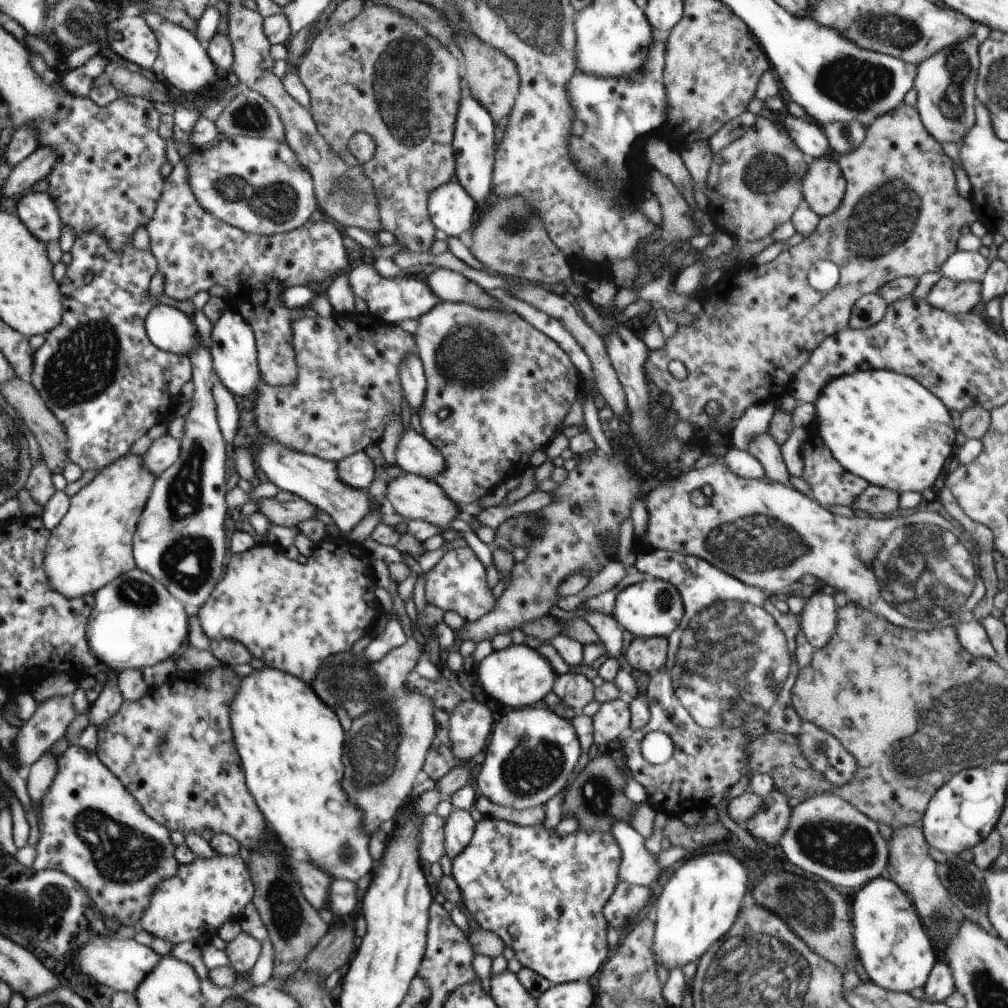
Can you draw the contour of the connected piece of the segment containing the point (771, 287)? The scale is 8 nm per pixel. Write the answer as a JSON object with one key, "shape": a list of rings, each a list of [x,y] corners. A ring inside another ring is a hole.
{"shape":[[[902,102],[896,110],[886,112],[882,116],[874,118],[872,124],[868,124],[865,127],[864,142],[854,152],[848,152],[848,154],[842,154],[837,157],[840,170],[846,181],[846,190],[843,202],[836,208],[836,212],[832,212],[828,216],[822,216],[818,226],[816,226],[816,230],[810,236],[805,237],[802,242],[790,247],[788,250],[783,250],[770,262],[755,265],[750,271],[740,269],[738,263],[724,270],[722,278],[716,284],[716,291],[706,294],[706,302],[702,306],[702,311],[696,315],[698,320],[695,318],[695,321],[690,324],[678,325],[676,334],[665,339],[665,345],[662,349],[649,350],[648,352],[650,356],[648,356],[646,364],[644,364],[644,374],[646,374],[648,382],[653,382],[659,390],[666,392],[666,394],[672,397],[670,410],[675,411],[678,420],[692,424],[692,436],[690,436],[688,445],[698,445],[703,455],[711,455],[715,446],[731,444],[730,430],[735,427],[735,424],[744,416],[744,412],[748,408],[766,401],[775,403],[779,397],[790,394],[792,383],[794,378],[796,378],[796,374],[798,374],[798,370],[808,362],[812,352],[824,342],[825,337],[834,336],[834,334],[849,327],[852,307],[861,296],[868,293],[878,293],[878,290],[883,288],[884,284],[888,284],[888,282],[892,282],[892,280],[897,278],[908,277],[918,279],[922,274],[926,274],[926,272],[940,271],[940,267],[957,251],[957,242],[961,236],[960,230],[962,226],[966,226],[966,224],[972,225],[973,222],[978,220],[970,199],[965,199],[958,193],[952,160],[946,155],[942,145],[937,140],[934,140],[934,137],[926,130],[918,110],[913,106]],[[821,260],[830,260],[839,268],[838,284],[832,290],[828,290],[828,292],[814,290],[808,282],[808,271],[812,268],[812,265]],[[672,360],[680,360],[684,364],[687,370],[686,379],[678,380],[670,373],[668,364]],[[710,401],[719,402],[722,412],[718,416],[710,417],[705,412],[705,406]]]}

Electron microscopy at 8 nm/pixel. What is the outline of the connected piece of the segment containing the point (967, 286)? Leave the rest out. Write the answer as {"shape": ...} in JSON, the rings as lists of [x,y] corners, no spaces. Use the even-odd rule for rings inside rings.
{"shape":[[[942,277],[940,282],[936,282],[925,300],[944,312],[950,314],[966,314],[971,312],[982,302],[980,294],[982,290],[981,282],[956,282],[950,278]]]}

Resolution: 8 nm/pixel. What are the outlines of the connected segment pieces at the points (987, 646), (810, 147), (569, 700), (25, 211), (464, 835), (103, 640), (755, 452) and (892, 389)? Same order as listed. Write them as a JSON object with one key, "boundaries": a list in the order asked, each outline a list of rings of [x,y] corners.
{"boundaries":[[[[973,618],[970,622],[955,626],[958,642],[974,657],[993,661],[996,656],[994,646],[982,626],[982,621]]],[[[788,115],[784,128],[792,142],[809,158],[824,158],[832,155],[825,131],[817,124],[806,122],[802,117]]],[[[574,672],[559,675],[552,691],[565,707],[582,712],[593,701],[595,687],[584,674]]],[[[33,191],[17,198],[17,212],[20,220],[44,244],[59,240],[62,226],[60,212],[48,192]]],[[[452,810],[451,814],[444,821],[444,846],[445,854],[454,860],[464,852],[464,848],[470,844],[475,829],[475,820],[471,811]]],[[[143,569],[124,572],[94,593],[94,614],[87,627],[88,644],[98,660],[118,674],[123,670],[154,666],[170,658],[188,636],[188,616],[184,606],[169,589]]],[[[760,434],[748,444],[748,452],[764,467],[765,476],[778,484],[790,485],[790,474],[780,454],[780,445],[770,434]]],[[[889,370],[854,372],[830,380],[814,408],[822,442],[842,468],[899,495],[932,488],[956,441],[956,428],[944,403],[911,376]]]]}

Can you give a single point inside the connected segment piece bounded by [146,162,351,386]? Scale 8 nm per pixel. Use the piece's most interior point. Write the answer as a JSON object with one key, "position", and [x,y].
{"position":[195,250]}

